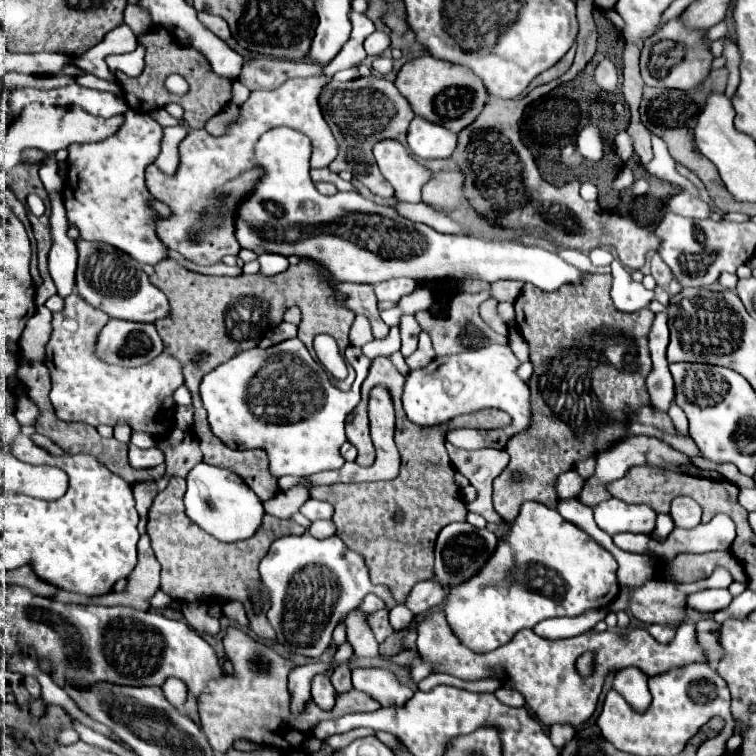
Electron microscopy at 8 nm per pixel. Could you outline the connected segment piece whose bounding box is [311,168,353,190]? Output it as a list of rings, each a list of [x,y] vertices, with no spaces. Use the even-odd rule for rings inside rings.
[[[321,168],[321,170],[311,170],[311,178],[313,182],[333,182],[339,190],[353,190],[353,186],[345,180],[341,180],[335,172],[331,172],[329,168]]]

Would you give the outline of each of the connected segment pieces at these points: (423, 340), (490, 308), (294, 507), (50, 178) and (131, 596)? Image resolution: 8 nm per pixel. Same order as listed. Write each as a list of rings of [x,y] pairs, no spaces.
[[[421,332],[421,338],[419,338],[419,348],[415,350],[415,354],[411,354],[411,356],[407,358],[407,366],[409,366],[411,370],[425,368],[425,364],[429,364],[433,358],[435,358],[435,354],[433,354],[431,340],[429,340],[427,332]]]
[[[495,298],[485,300],[485,302],[481,304],[481,308],[479,308],[479,314],[481,314],[481,318],[483,318],[495,332],[507,336],[507,324],[501,320],[501,316],[499,316],[499,312],[497,312],[497,300],[495,300]]]
[[[303,486],[277,492],[277,496],[265,502],[265,512],[275,518],[291,518],[295,512],[299,512],[301,504],[305,504],[307,498],[309,498],[309,492]]]
[[[49,156],[49,160],[43,160],[43,162],[41,162],[39,176],[41,176],[41,180],[43,180],[47,192],[59,192],[59,190],[61,190],[63,180],[61,180],[61,176],[57,174],[55,156]]]
[[[143,534],[137,544],[139,550],[139,562],[133,568],[133,572],[127,576],[127,586],[123,592],[107,592],[101,596],[85,596],[75,592],[59,592],[55,598],[61,602],[73,602],[73,604],[103,604],[103,606],[133,606],[147,610],[149,600],[159,590],[159,562],[151,550],[149,536]]]

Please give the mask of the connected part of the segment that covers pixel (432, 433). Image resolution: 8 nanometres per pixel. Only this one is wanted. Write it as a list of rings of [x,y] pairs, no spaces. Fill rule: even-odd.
[[[391,392],[393,400],[395,400],[395,444],[401,452],[401,472],[395,480],[385,480],[385,482],[363,482],[363,484],[331,484],[331,486],[317,486],[313,490],[317,500],[325,500],[329,504],[333,504],[335,514],[333,514],[333,522],[337,526],[337,536],[341,536],[341,540],[357,554],[361,554],[365,558],[365,564],[369,568],[369,578],[373,584],[391,584],[391,592],[395,596],[395,600],[399,604],[403,604],[407,600],[407,594],[411,592],[411,588],[421,582],[421,580],[429,580],[433,574],[433,546],[435,546],[435,538],[441,532],[443,526],[451,524],[451,522],[465,522],[467,516],[467,506],[465,506],[465,498],[461,496],[461,490],[457,488],[453,476],[455,476],[455,468],[449,462],[447,450],[445,450],[445,432],[449,428],[455,426],[509,426],[511,418],[509,414],[501,412],[501,410],[481,410],[475,414],[467,414],[467,416],[457,416],[453,420],[447,422],[447,426],[417,426],[413,422],[409,422],[409,418],[403,412],[401,406],[401,392]],[[401,510],[405,514],[405,518],[401,522],[393,520],[393,514]]]

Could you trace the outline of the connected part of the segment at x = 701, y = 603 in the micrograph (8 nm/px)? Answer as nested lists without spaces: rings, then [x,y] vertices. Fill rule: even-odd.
[[[701,590],[697,594],[688,595],[687,605],[701,614],[713,614],[729,606],[731,600],[733,596],[729,594],[729,590]]]

